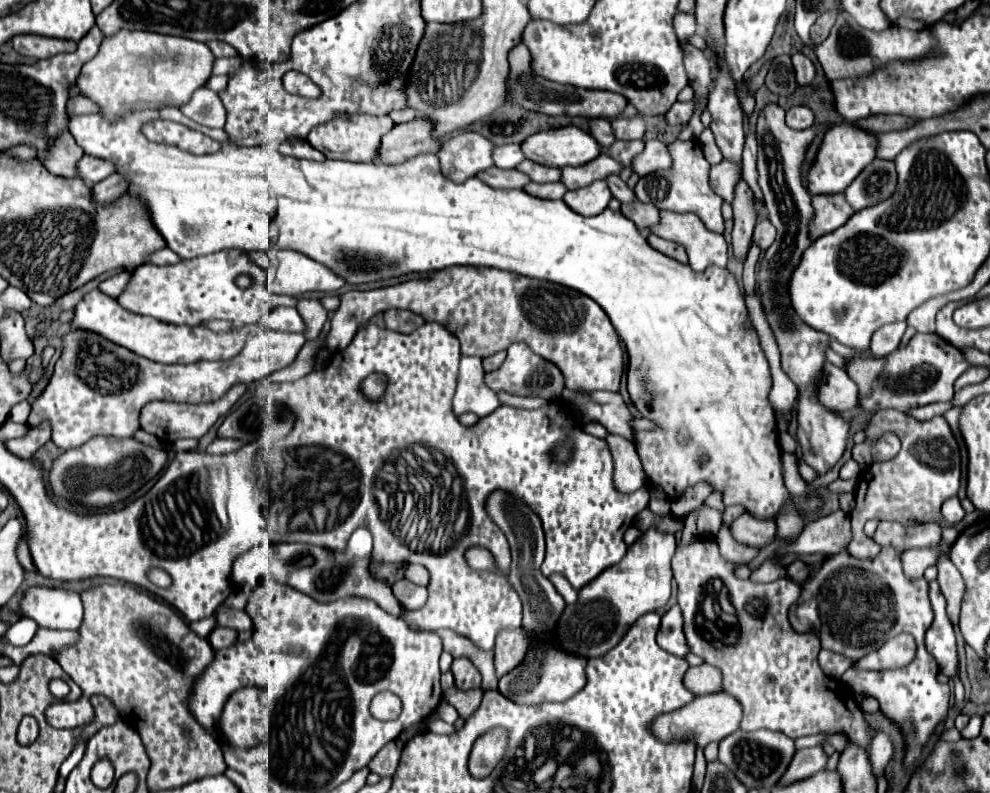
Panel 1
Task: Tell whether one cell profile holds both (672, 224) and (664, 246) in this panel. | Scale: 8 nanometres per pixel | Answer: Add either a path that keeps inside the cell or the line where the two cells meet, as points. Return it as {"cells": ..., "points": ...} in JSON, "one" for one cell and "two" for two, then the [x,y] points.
{"cells":"two","points":[[653,232],[665,240],[670,240],[675,242],[675,244],[679,243],[679,246],[682,246],[687,253],[688,264]]}

